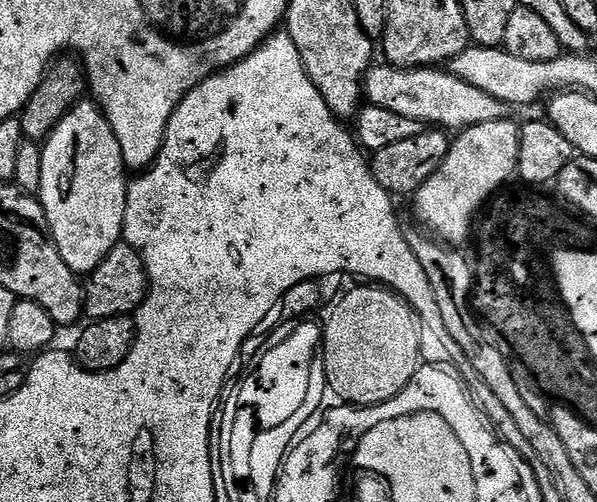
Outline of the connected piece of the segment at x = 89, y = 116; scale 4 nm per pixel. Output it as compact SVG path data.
M81 99L43 141L42 186L38 193L58 254L70 270L90 274L113 246L121 243L129 183L122 146L114 138L108 117L99 104Z

